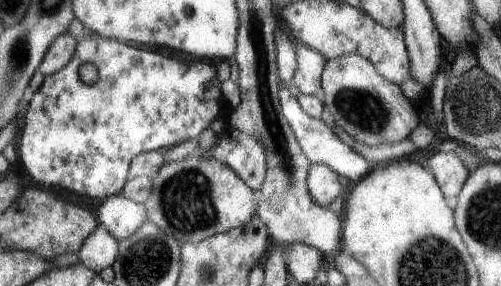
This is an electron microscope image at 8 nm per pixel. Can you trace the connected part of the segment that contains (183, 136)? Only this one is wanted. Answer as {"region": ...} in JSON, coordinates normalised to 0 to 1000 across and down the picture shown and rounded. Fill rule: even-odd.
{"region":[[[186,122],[178,133],[170,126],[158,154],[148,210],[126,248],[104,266],[92,266],[86,304],[68,332],[58,392],[52,402],[48,462],[40,497],[40,549],[60,619],[82,647],[98,647],[102,657],[128,650],[138,668],[150,668],[150,675],[162,682],[180,682],[186,696],[216,699],[220,689],[246,675],[261,619],[263,563],[273,545],[309,524],[325,528],[329,517],[347,514],[349,503],[357,507],[375,486],[393,486],[409,451],[429,430],[429,416],[439,413],[437,402],[445,395],[445,350],[451,350],[445,318],[441,318],[441,297],[437,297],[441,287],[433,238],[409,220],[409,213],[391,206],[377,227],[377,220],[353,213],[345,199],[317,192],[317,185],[305,185],[305,178],[293,178],[293,171],[281,171],[281,164],[265,164],[265,157],[255,157],[253,147],[226,133],[212,133],[202,122]],[[170,220],[184,220],[196,238],[198,283],[192,297],[176,297],[166,283],[162,234]]]}

